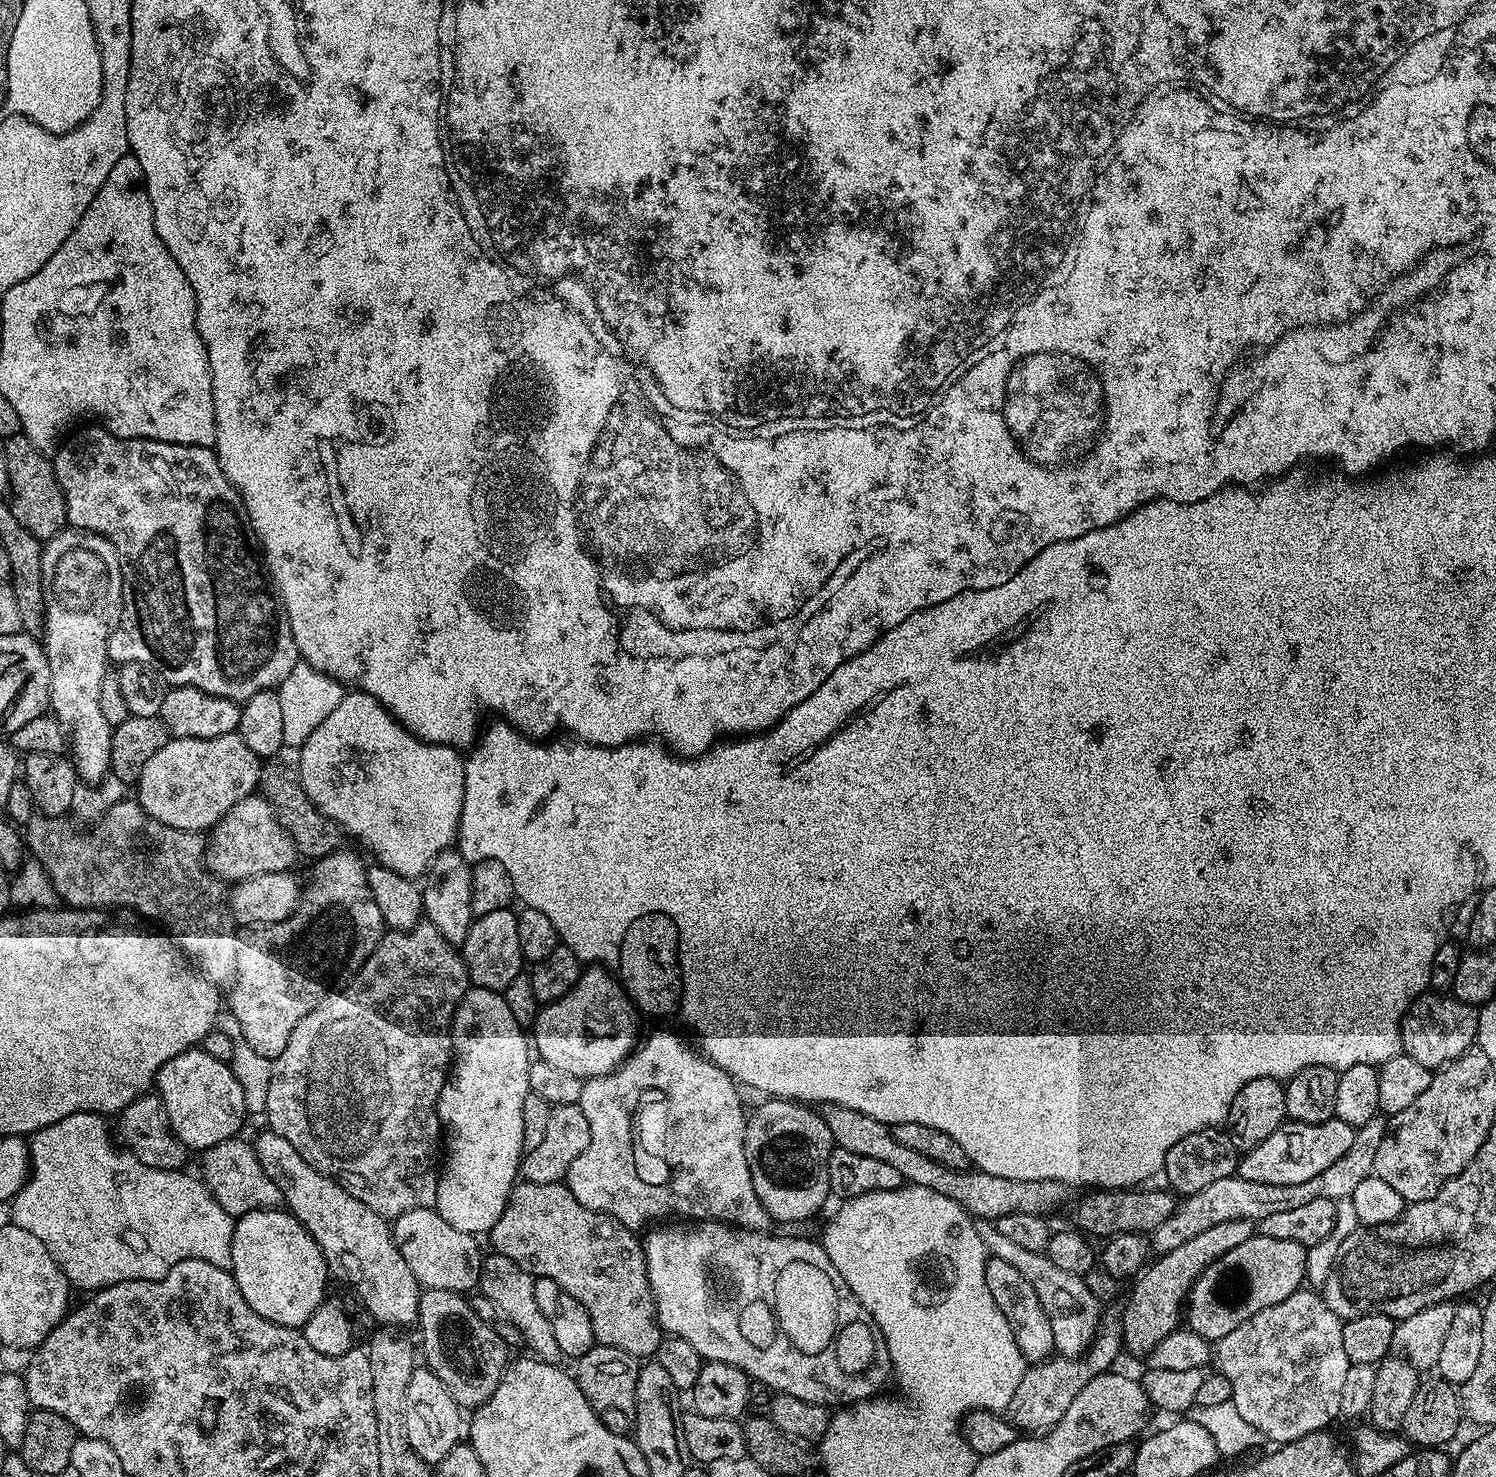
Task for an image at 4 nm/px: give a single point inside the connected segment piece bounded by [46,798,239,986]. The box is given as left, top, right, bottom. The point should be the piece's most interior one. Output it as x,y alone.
128,859

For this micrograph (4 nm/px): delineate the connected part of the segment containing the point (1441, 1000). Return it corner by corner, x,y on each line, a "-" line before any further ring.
1428,990
1416,997
1400,1019
1400,1047
1403,1055
1422,1062
1422,1066
1439,1070
1454,1062
1477,1043
1480,1008
1457,1000
1451,994

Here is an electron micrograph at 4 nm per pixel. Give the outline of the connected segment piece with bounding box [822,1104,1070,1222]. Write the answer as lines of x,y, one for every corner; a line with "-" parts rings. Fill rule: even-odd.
829,1104
823,1109
822,1115
833,1141
839,1147
854,1154
862,1154
866,1158
878,1158
878,1162
886,1162
886,1166
894,1166
894,1170
898,1170
898,1174
902,1174
907,1183
926,1186
958,1202
974,1218
994,1222
1011,1212
1044,1216
1055,1208
1062,1207
1064,1203
1065,1205
1069,1203
1069,1185
1063,1184
1061,1180
1026,1182
1010,1178
994,1178
994,1174
986,1174
979,1170
947,1168
926,1158
926,1154
917,1154
914,1150
902,1146
902,1142
898,1142
898,1138
892,1136
889,1125
878,1122
866,1114
860,1114
858,1110
843,1108
841,1104

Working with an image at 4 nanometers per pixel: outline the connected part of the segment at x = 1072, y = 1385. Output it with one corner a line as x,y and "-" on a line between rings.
1105,1319
1100,1331
1082,1358
1072,1359
1059,1354
1051,1358
1033,1363
1025,1367
1022,1382
1014,1390
1014,1398
1010,1398
1010,1406
1006,1410
1006,1419
1013,1428
1024,1434
1044,1434
1055,1427
1066,1414
1070,1402
1077,1398
1082,1388
1100,1373
1105,1373
1122,1353
1122,1324
1119,1319

